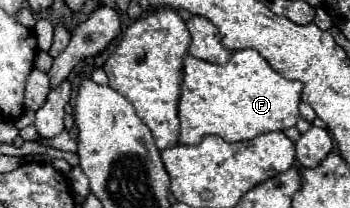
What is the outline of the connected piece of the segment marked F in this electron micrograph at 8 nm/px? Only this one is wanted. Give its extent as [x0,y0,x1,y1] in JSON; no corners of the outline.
[178,49,302,145]

